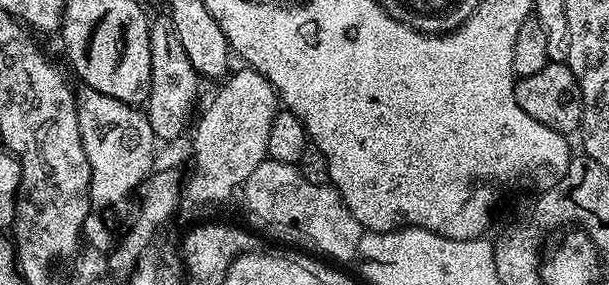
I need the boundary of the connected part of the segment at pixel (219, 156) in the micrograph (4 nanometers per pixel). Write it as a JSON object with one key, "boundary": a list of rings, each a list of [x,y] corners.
{"boundary":[[[241,67],[241,70],[236,73],[236,71],[230,72],[228,76],[224,78],[220,82],[221,90],[218,91],[217,94],[214,95],[213,98],[209,101],[209,106],[206,107],[205,110],[200,113],[195,121],[195,128],[192,130],[193,133],[193,174],[188,174],[187,180],[183,185],[183,197],[186,202],[194,201],[197,205],[209,205],[212,201],[225,201],[229,196],[236,194],[238,190],[241,188],[241,184],[245,182],[247,179],[247,175],[251,175],[251,171],[255,171],[255,167],[259,167],[259,163],[261,161],[266,160],[267,157],[267,135],[271,135],[271,123],[275,119],[275,115],[277,114],[277,110],[279,108],[279,98],[277,96],[277,92],[274,91],[273,85],[269,82],[268,79],[265,78],[259,71],[255,71],[254,69],[248,67]]]}

